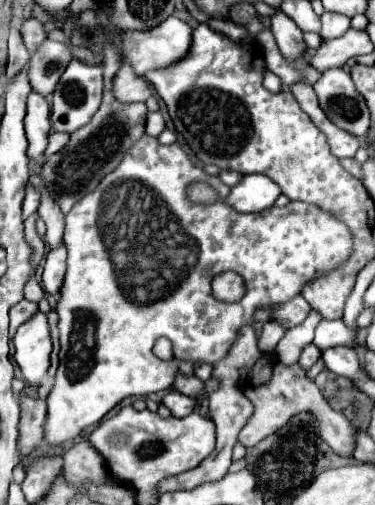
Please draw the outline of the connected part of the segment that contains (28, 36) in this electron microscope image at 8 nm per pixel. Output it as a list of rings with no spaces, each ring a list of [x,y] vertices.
[[[30,18],[30,20],[24,20],[20,24],[20,36],[22,36],[22,42],[26,46],[28,52],[36,52],[40,48],[40,44],[46,40],[46,34],[42,30],[42,22]]]

